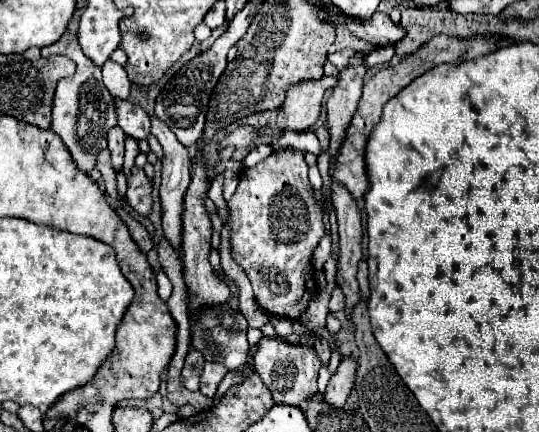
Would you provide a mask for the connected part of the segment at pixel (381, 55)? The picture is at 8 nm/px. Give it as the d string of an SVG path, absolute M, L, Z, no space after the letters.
M394 46L378 47L374 52L366 56L365 62L368 68L378 64L388 63L395 55Z

